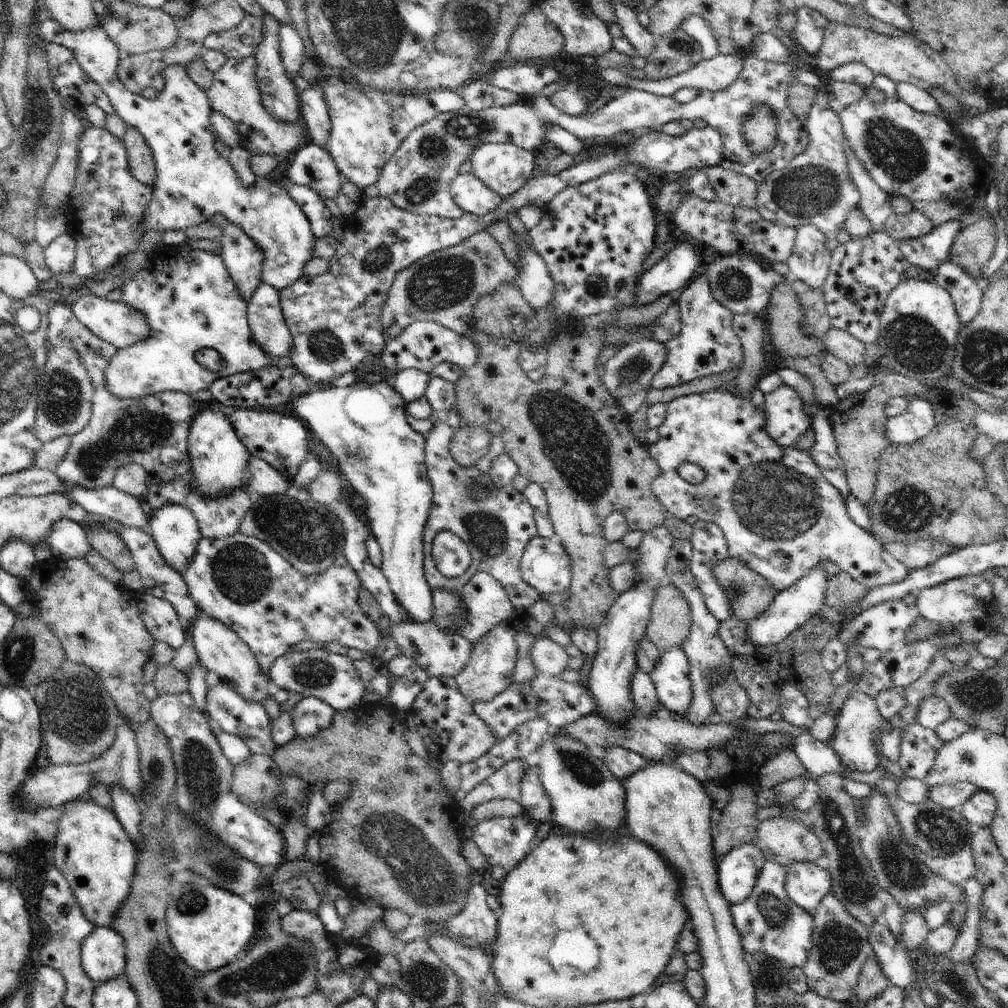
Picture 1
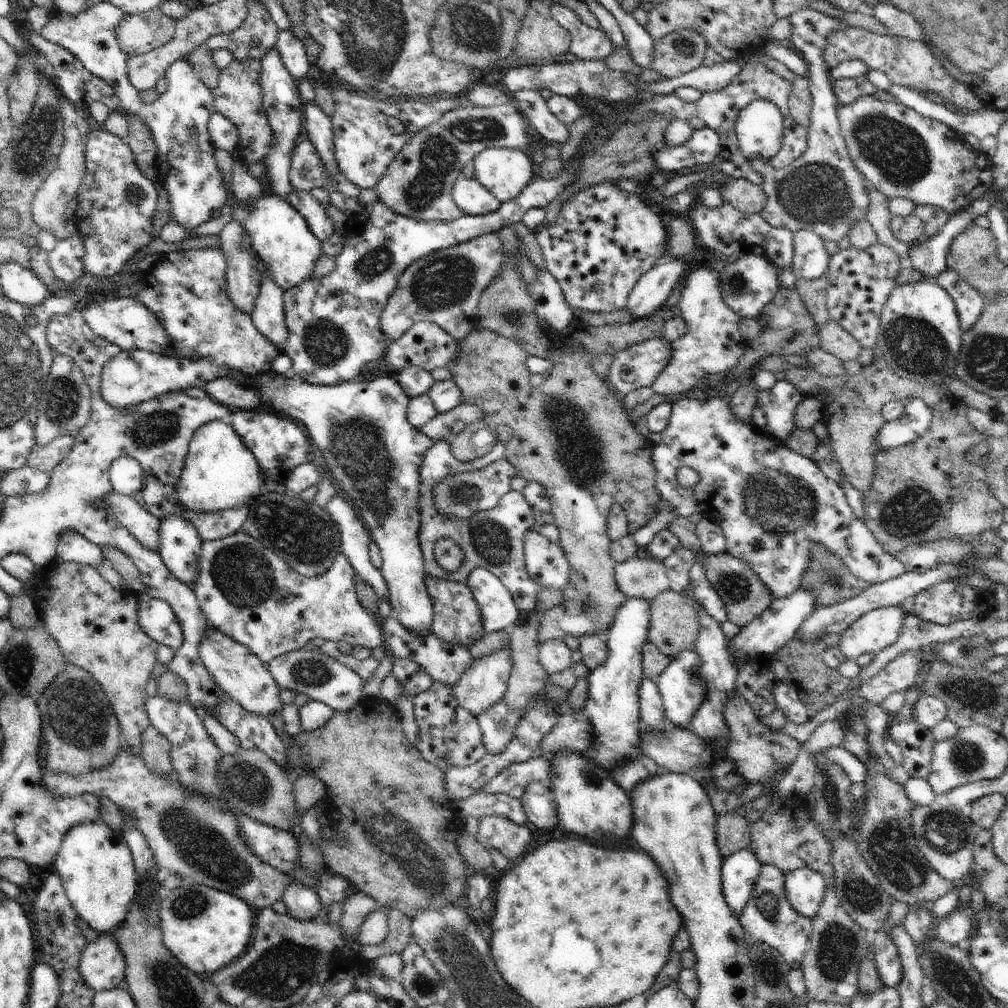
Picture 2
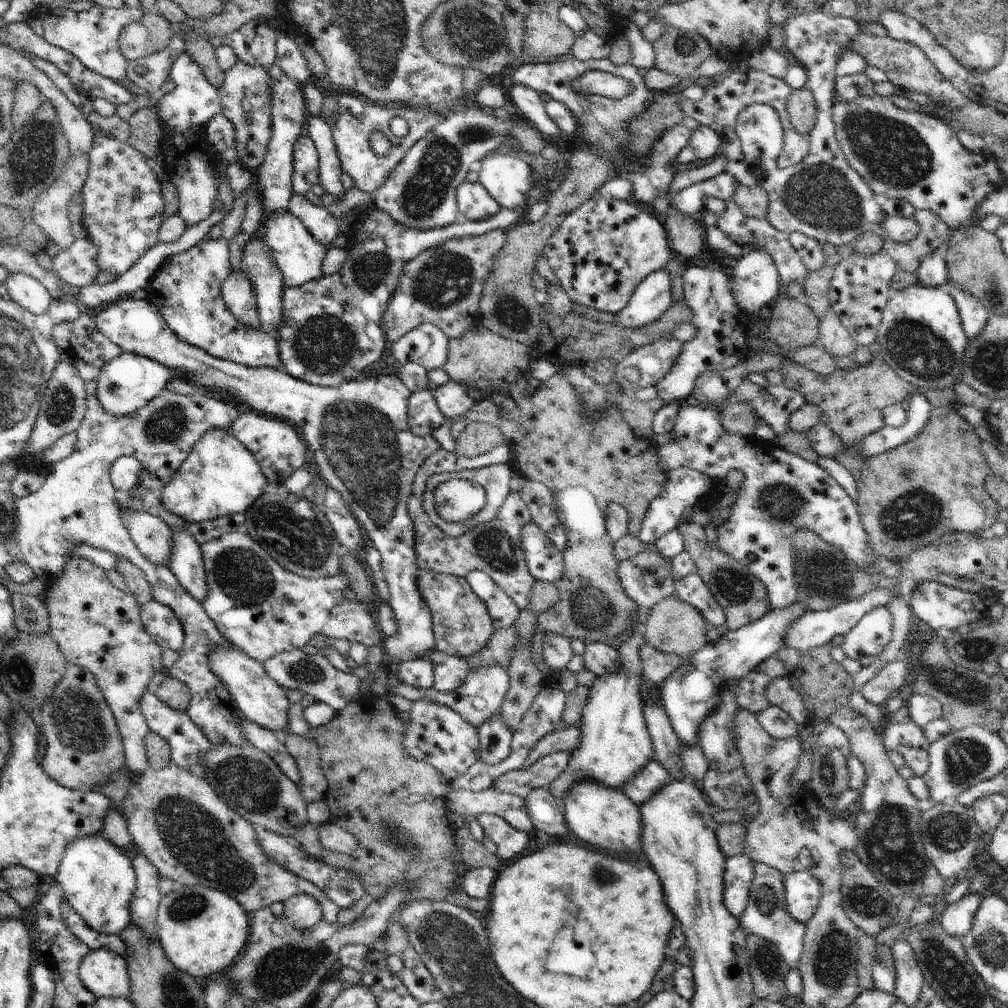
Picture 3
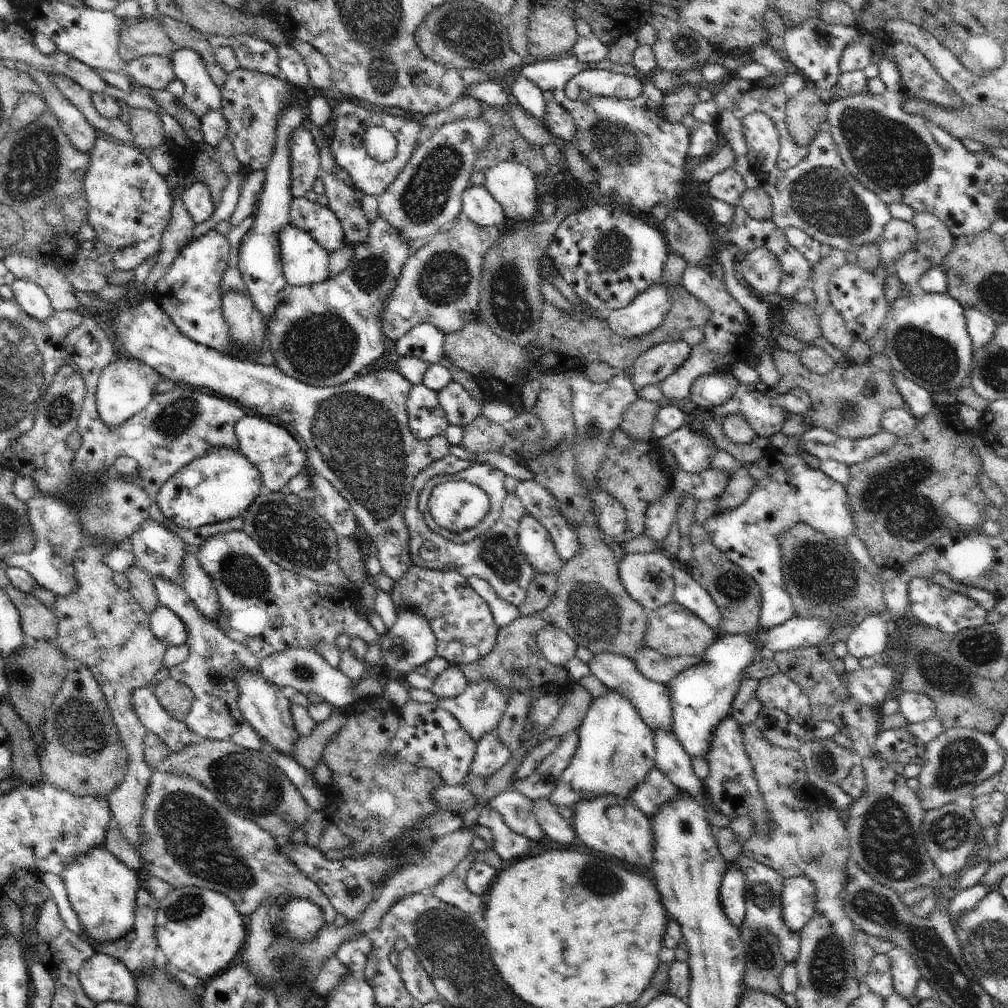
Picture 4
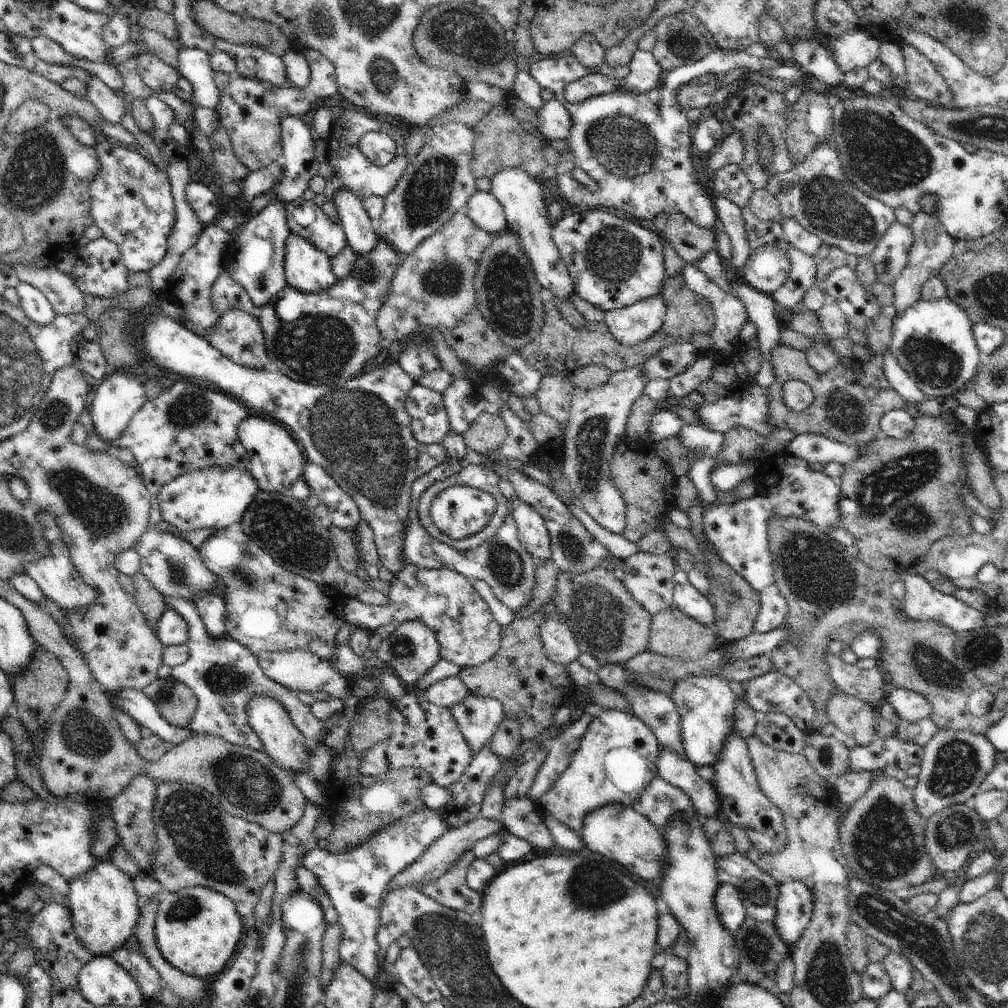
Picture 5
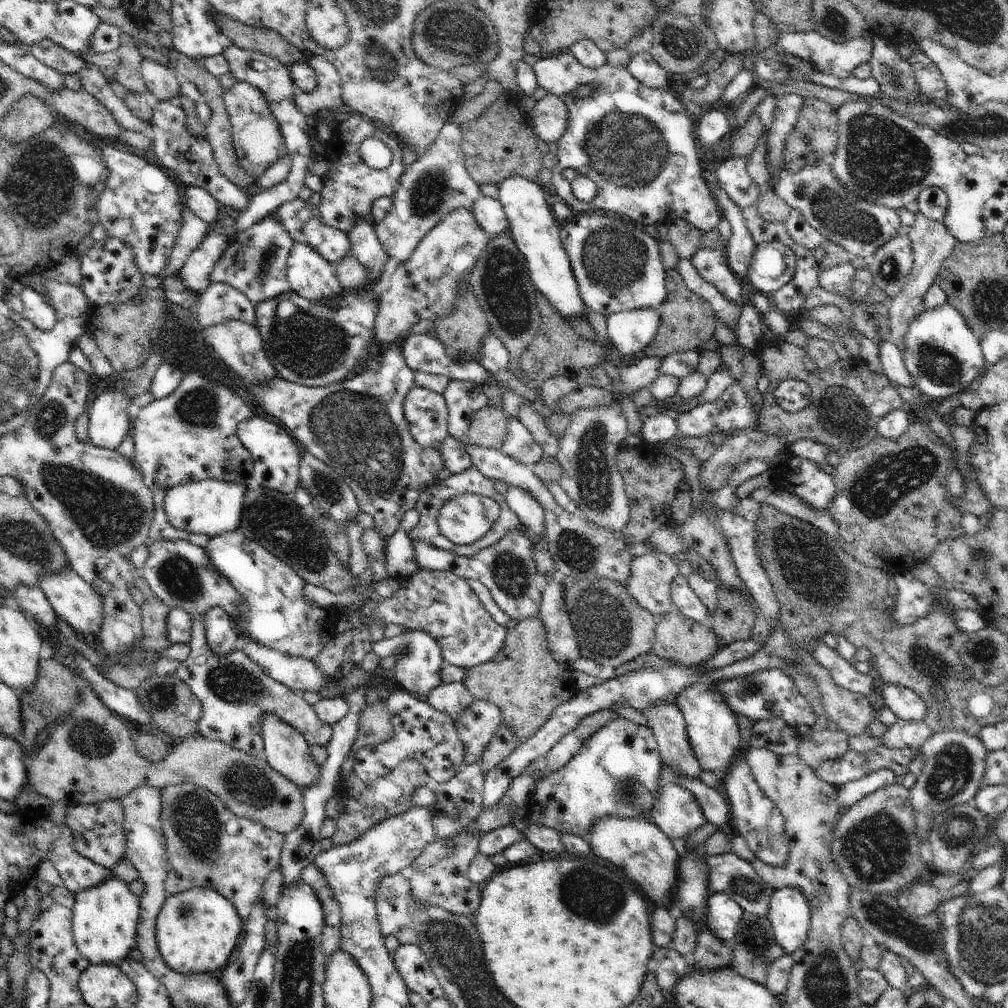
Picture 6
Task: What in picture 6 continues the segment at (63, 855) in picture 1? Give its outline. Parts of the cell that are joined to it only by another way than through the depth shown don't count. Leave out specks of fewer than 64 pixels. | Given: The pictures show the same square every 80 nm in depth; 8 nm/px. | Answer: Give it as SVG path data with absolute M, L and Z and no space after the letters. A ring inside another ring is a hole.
M114 874L102 884L75 894L72 908L73 937L76 948L92 965L107 964L119 967L130 960L132 948L137 946L137 922L139 919L139 897L128 889L128 885Z

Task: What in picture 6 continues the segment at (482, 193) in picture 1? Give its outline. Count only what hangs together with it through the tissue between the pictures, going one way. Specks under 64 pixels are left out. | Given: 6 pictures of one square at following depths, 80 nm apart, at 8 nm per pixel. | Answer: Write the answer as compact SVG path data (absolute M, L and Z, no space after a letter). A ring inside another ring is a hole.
M482 194L474 203L471 211L477 223L489 234L490 238L508 231L509 222L499 200L485 197Z

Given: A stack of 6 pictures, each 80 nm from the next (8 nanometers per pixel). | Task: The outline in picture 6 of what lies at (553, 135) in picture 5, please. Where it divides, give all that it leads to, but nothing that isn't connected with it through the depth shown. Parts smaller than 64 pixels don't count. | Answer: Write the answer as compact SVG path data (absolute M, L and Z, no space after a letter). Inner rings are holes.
M550 93L536 101L530 111L534 134L548 144L556 143L563 136L568 117L569 112L564 101Z

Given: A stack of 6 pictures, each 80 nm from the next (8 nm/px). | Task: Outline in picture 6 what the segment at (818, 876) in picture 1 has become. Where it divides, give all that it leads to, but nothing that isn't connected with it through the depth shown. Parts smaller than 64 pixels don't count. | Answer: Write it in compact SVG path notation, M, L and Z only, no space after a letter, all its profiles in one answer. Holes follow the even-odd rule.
M784 886L772 895L767 917L770 919L774 940L791 955L804 944L811 923L811 910L802 890Z

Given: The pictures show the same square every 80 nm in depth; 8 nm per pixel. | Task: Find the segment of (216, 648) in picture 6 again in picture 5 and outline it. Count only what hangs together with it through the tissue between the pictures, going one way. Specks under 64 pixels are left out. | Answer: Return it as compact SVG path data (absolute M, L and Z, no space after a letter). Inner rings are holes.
M215 593L201 595L194 602L202 617L206 630L215 641L230 638L226 628L225 600Z

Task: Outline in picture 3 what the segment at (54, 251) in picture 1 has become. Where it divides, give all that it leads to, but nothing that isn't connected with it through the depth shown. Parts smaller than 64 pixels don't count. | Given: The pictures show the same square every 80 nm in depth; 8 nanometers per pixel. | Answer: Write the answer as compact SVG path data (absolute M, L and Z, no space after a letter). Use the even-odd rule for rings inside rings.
M75 239L69 249L58 252L52 259L52 270L63 281L80 290L96 284L101 271L97 261L99 248L90 239Z

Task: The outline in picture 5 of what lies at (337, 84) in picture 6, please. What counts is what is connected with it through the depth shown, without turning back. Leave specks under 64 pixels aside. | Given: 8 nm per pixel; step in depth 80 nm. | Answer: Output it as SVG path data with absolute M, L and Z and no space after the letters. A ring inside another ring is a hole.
M307 48L302 50L310 69L308 86L296 89L289 85L274 87L265 81L254 80L239 75L221 90L216 107L222 124L228 129L236 158L251 173L266 168L272 162L281 159L283 144L280 119L286 115L306 114L320 105L332 105L333 96L339 93L334 65L324 54Z

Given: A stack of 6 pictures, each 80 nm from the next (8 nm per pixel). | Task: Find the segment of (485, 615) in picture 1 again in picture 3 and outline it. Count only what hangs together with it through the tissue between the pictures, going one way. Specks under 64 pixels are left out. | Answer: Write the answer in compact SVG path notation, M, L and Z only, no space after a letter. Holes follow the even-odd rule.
M475 570L470 571L465 579L486 603L496 629L505 629L515 624L521 610L490 576L484 571Z

